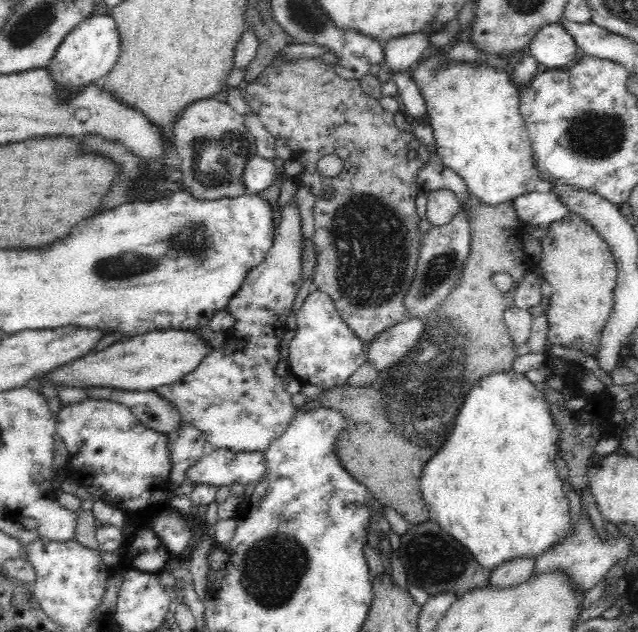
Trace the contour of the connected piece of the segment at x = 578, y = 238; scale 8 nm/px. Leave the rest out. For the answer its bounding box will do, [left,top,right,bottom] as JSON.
[538,212,617,358]

